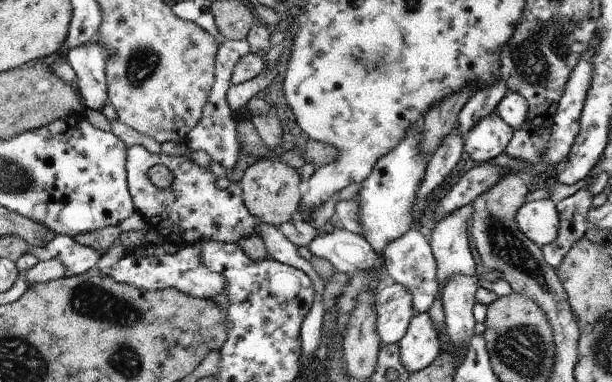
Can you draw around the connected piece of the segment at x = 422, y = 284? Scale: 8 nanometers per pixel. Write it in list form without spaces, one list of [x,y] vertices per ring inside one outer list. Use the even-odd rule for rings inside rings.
[[[410,228],[404,235],[390,242],[383,251],[383,260],[387,273],[396,284],[402,284],[410,290],[416,313],[427,312],[439,295],[437,280],[437,263],[431,245],[424,238],[425,231],[421,228]]]

